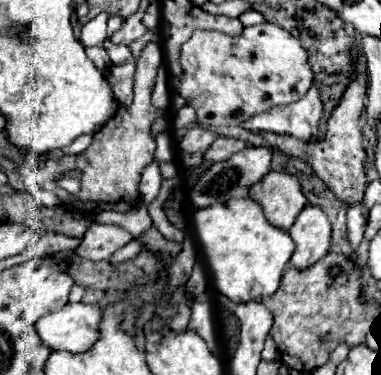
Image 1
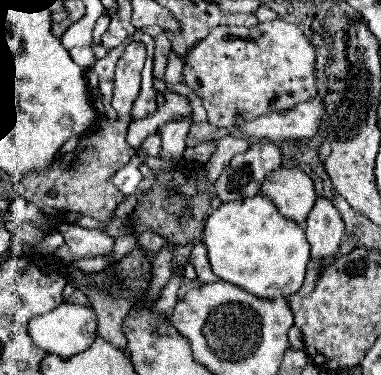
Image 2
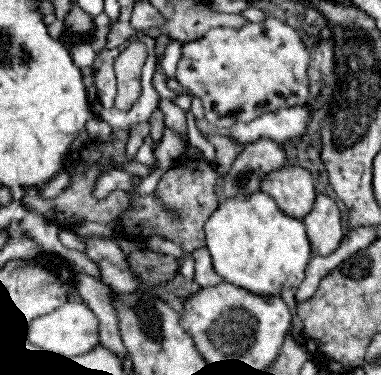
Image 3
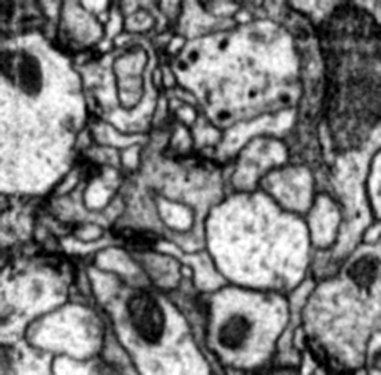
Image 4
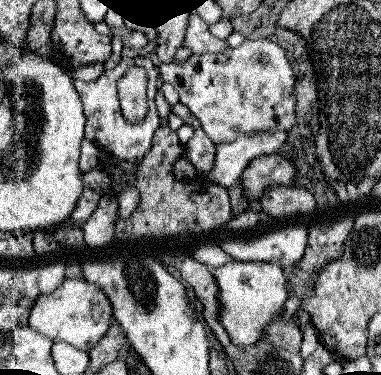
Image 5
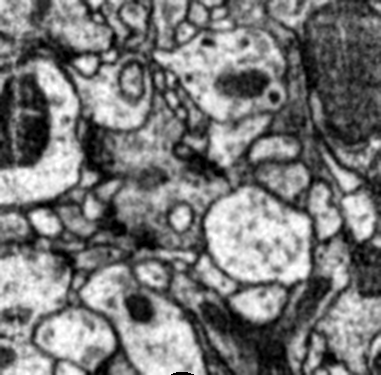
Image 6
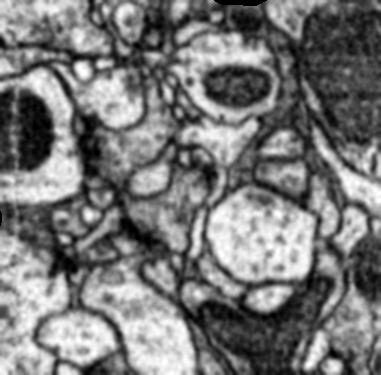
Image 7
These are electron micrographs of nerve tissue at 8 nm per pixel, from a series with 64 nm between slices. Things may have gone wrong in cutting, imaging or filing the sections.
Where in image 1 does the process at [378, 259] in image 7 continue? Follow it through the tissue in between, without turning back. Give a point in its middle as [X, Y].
[326, 299]

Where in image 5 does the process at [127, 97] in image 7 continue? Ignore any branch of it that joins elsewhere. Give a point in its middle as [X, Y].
[105, 123]

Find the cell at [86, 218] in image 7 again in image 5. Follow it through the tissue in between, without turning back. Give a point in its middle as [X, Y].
[100, 230]

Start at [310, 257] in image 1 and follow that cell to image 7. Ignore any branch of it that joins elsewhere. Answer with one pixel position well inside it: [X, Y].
[320, 200]

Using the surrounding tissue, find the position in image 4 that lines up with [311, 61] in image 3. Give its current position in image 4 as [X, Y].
[311, 61]

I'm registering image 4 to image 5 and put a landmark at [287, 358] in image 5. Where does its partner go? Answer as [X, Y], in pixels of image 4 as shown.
[288, 374]

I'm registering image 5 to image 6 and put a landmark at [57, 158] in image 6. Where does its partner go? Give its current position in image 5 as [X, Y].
[59, 185]

